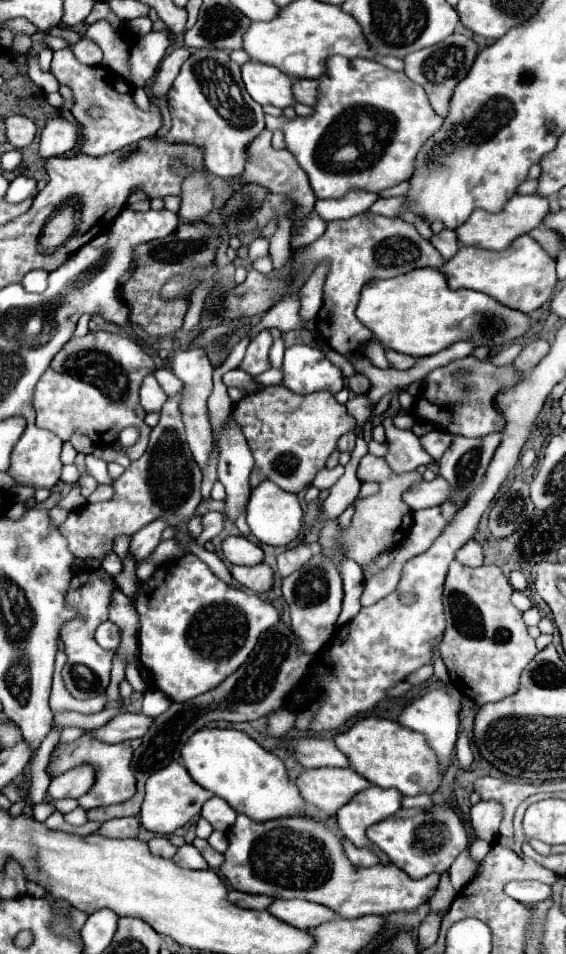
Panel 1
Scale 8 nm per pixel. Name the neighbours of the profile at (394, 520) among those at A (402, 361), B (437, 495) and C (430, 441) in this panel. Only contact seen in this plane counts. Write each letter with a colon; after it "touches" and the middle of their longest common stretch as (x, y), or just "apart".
A: apart
B: touches (405, 492)
C: apart

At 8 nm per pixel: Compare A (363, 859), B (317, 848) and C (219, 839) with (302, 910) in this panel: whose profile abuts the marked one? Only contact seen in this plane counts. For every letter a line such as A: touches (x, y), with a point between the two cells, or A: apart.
A: apart
B: touches (309, 901)
C: apart

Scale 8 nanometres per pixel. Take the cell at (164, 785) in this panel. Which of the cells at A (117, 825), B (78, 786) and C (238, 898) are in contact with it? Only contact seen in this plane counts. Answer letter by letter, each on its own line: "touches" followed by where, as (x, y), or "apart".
A: touches (139, 822)
B: apart
C: apart

